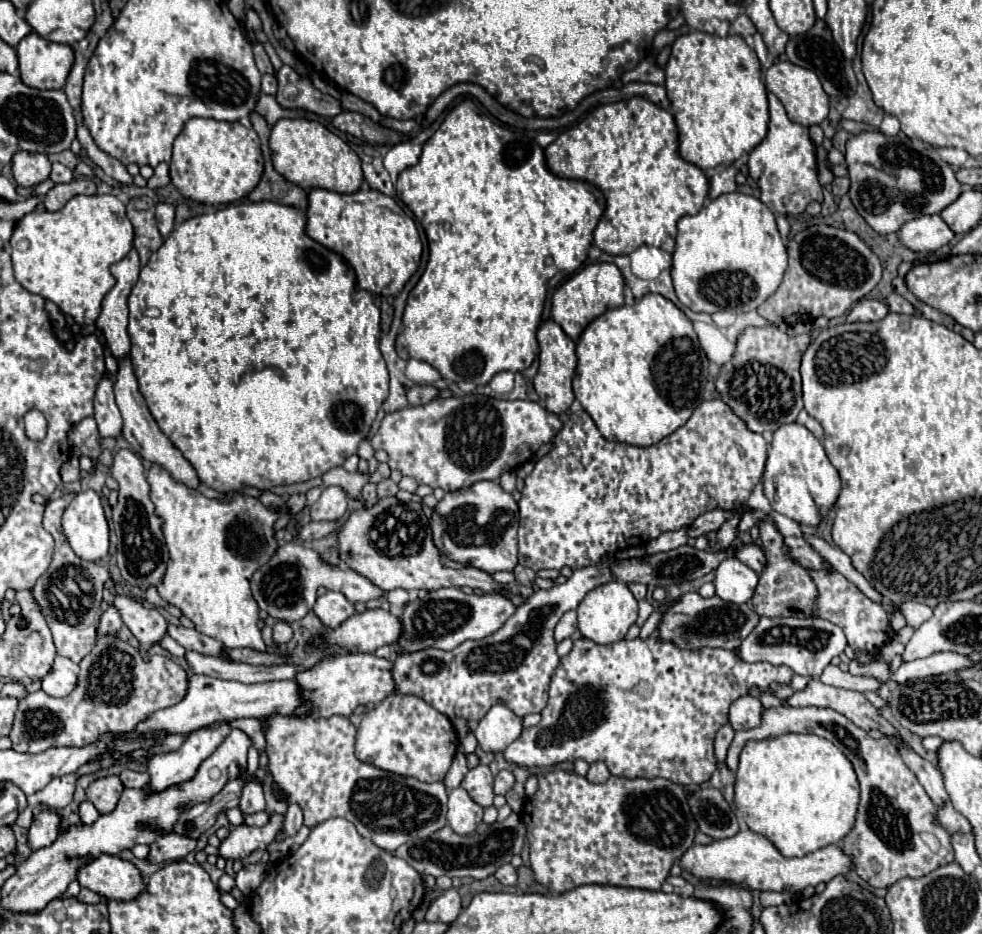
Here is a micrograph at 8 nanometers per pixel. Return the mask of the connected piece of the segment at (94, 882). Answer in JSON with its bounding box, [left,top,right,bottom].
[76,855,146,901]

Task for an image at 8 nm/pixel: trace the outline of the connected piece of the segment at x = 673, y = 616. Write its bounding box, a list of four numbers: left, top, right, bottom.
[658,591,758,649]

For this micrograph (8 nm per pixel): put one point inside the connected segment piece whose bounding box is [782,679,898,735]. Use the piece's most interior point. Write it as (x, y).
(851, 704)

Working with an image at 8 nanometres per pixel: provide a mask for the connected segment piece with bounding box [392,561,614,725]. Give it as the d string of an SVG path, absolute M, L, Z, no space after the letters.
M602 561L598 565L584 567L584 569L574 569L574 575L566 583L554 585L548 591L536 589L530 597L526 597L526 601L516 609L516 613L504 623L504 627L486 639L464 641L462 645L454 647L452 651L422 649L418 653L398 653L396 659L392 661L392 665L394 665L394 669L392 669L394 693L420 697L428 705L432 705L434 709L444 713L448 719L464 717L472 725L476 725L488 713L488 709L496 703L508 705L518 717L524 717L528 713L540 713L548 701L550 677L560 663L560 657L556 653L556 643L554 643L554 627L556 627L558 619L566 611L576 609L588 591L592 591L594 587L604 585L612 579L614 577L610 575L610 561Z

